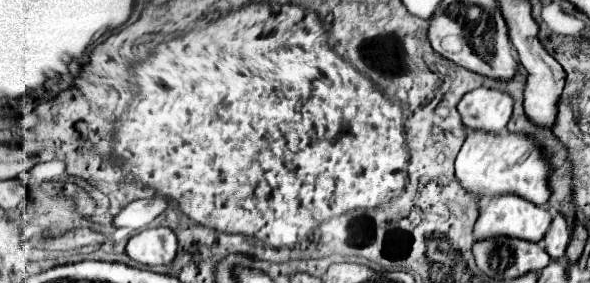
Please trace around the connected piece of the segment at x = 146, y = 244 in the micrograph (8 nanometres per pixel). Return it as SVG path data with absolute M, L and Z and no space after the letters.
M153 227L133 235L125 251L141 265L171 265L177 247L177 235L169 227Z

